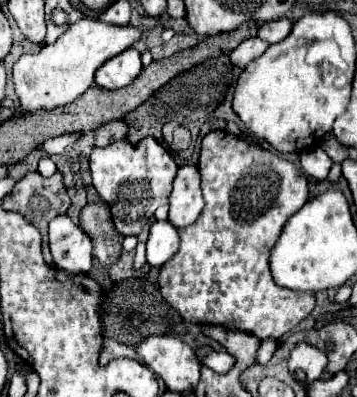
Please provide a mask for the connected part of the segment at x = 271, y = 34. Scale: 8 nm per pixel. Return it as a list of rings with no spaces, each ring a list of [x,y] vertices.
[[[286,17],[276,19],[276,21],[268,21],[268,23],[264,23],[260,27],[258,37],[264,39],[264,41],[268,41],[268,43],[278,43],[280,39],[284,39],[292,31],[292,25],[294,25],[294,21],[286,19]]]

